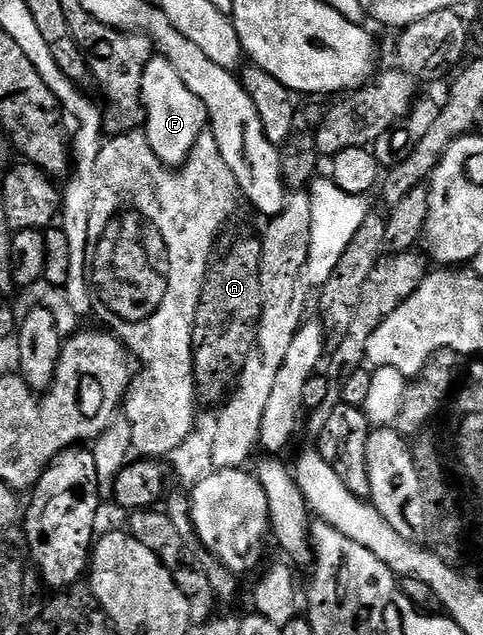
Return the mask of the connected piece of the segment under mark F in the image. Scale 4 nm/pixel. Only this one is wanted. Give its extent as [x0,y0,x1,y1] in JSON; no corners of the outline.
[143,56,208,168]

